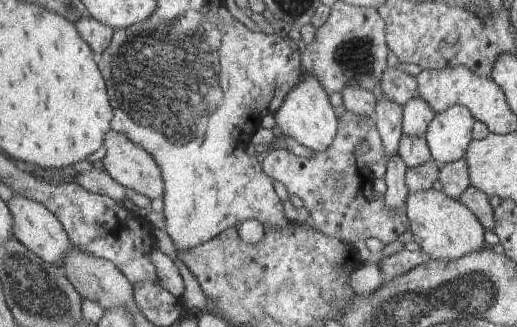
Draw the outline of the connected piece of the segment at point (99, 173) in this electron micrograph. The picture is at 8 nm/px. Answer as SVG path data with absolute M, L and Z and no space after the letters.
M93 167L88 171L81 171L74 180L92 193L107 195L117 201L127 199L125 197L126 186L117 182L117 179L114 179L106 169L100 170Z

